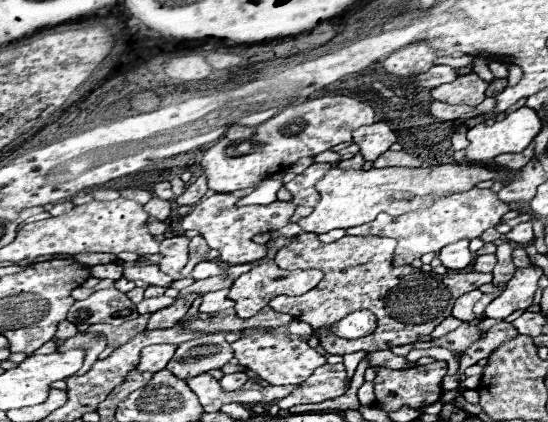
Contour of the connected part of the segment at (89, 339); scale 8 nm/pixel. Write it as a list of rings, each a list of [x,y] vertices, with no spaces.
[[[78,332],[76,336],[64,340],[64,344],[58,350],[64,352],[64,350],[72,350],[72,348],[86,350],[86,360],[84,360],[84,366],[80,370],[80,374],[84,374],[90,368],[90,364],[98,360],[98,354],[106,348],[106,336],[98,334],[98,332]]]

